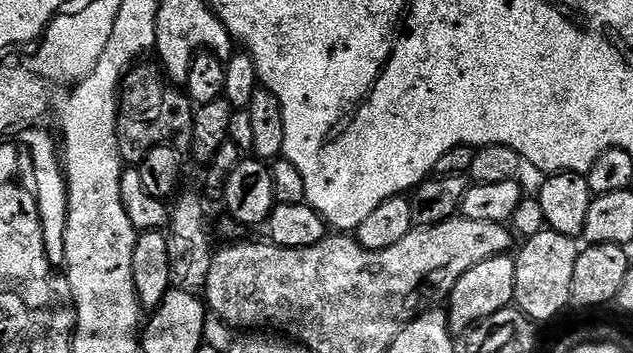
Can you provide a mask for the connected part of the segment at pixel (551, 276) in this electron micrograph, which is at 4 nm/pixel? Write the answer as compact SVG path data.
M546 230L528 237L521 248L521 253L516 253L515 259L515 290L513 298L516 307L524 312L530 320L553 320L565 307L571 304L571 277L575 275L575 262L579 251L578 241L571 236L564 236L552 230Z

